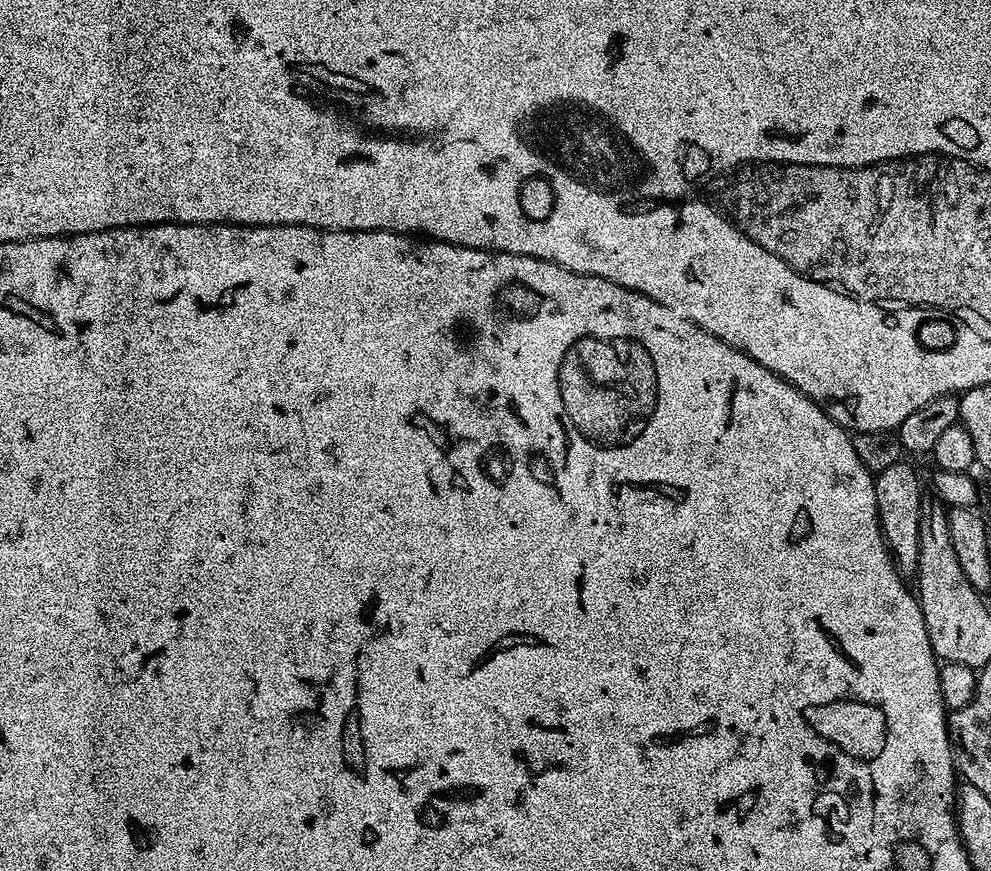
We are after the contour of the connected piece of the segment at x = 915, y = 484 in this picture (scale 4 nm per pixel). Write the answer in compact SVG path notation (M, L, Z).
M901 462L894 466L886 466L886 470L875 473L876 501L878 502L878 518L880 529L884 534L884 541L888 544L888 551L896 562L896 567L901 573L912 574L916 571L916 563L920 558L920 515L922 506L926 502L926 495L920 489L920 476L907 462Z

